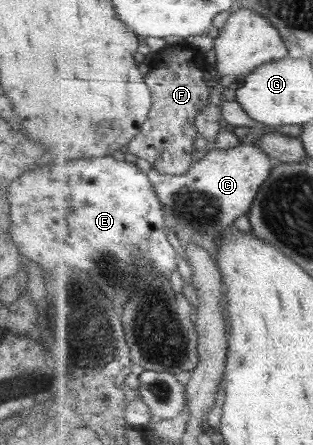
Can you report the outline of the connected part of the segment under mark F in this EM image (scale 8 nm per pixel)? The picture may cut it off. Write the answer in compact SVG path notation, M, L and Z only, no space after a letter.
M188 42L177 43L160 50L156 68L145 74L153 94L153 107L142 132L128 144L128 151L151 164L160 174L181 175L195 163L201 151L196 151L196 139L200 137L195 125L200 111L210 105L210 83L204 81L204 69L208 68L205 54Z

